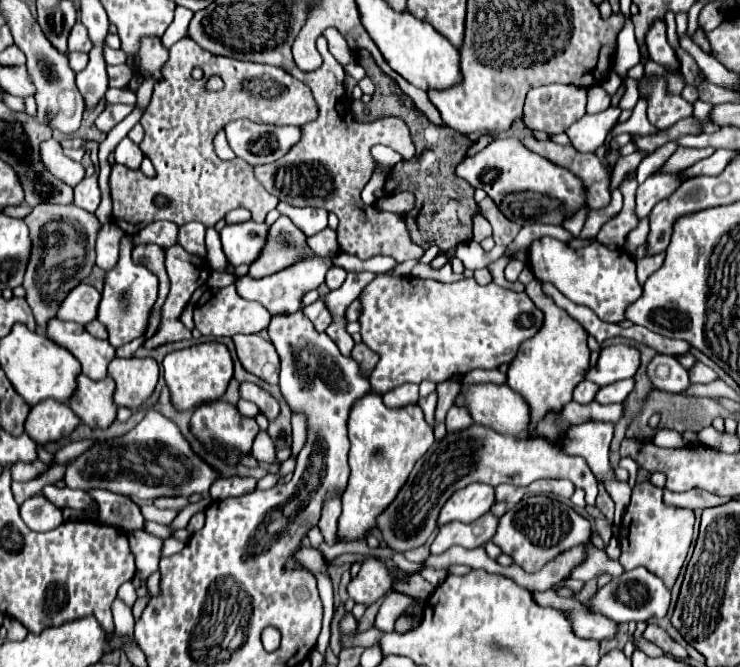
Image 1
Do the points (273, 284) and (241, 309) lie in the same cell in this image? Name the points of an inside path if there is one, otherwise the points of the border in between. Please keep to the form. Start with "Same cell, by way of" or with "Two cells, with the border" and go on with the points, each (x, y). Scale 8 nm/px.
Two cells, with the border (235, 284), (237, 292), (244, 299), (247, 299), (248, 301), (255, 301), (261, 303), (270, 312), (270, 315), (273, 316)

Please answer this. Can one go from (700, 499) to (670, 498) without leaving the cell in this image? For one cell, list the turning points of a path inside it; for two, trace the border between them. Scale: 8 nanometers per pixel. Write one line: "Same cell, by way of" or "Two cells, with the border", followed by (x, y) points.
Same cell, by way of (685, 499)

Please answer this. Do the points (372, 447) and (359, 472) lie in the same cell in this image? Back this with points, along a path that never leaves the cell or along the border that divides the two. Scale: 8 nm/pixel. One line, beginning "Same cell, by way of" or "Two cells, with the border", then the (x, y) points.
Same cell, by way of (362, 459)

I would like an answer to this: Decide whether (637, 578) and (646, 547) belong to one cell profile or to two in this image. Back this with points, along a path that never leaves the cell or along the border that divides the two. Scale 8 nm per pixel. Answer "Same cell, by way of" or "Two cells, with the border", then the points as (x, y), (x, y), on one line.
Two cells, with the border (625, 570), (629, 571), (636, 567), (644, 566), (649, 572), (657, 575), (670, 590)

